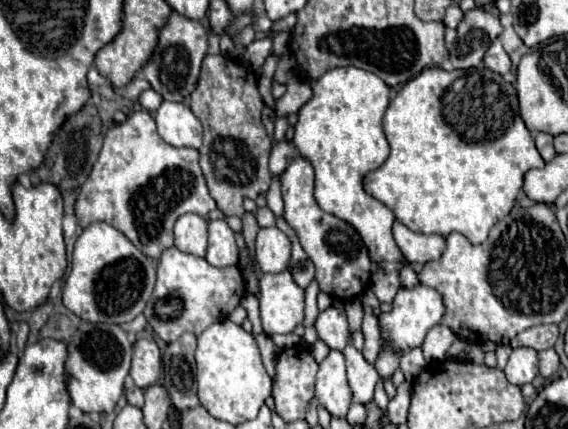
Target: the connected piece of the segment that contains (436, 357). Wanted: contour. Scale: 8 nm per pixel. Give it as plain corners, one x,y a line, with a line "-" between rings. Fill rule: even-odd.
437,324
429,330
429,334
425,336
425,342
423,342
423,354
425,354
425,360
427,362
439,362
439,360
445,360
447,356
447,350
451,348
455,340
455,334
449,330
449,326
445,324

